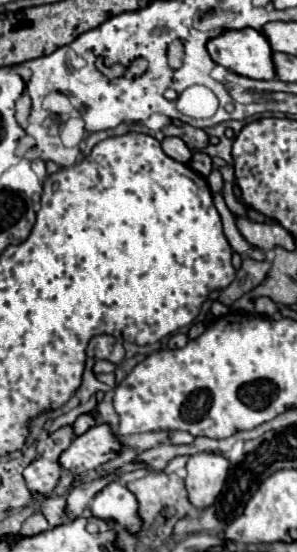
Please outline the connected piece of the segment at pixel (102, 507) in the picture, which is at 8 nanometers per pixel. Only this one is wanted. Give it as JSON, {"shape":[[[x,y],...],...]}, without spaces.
{"shape":[[[111,482],[105,486],[91,502],[91,512],[95,518],[113,520],[119,526],[131,528],[131,534],[141,532],[143,520],[139,518],[139,502],[135,494],[127,490],[127,486],[119,482]]]}

